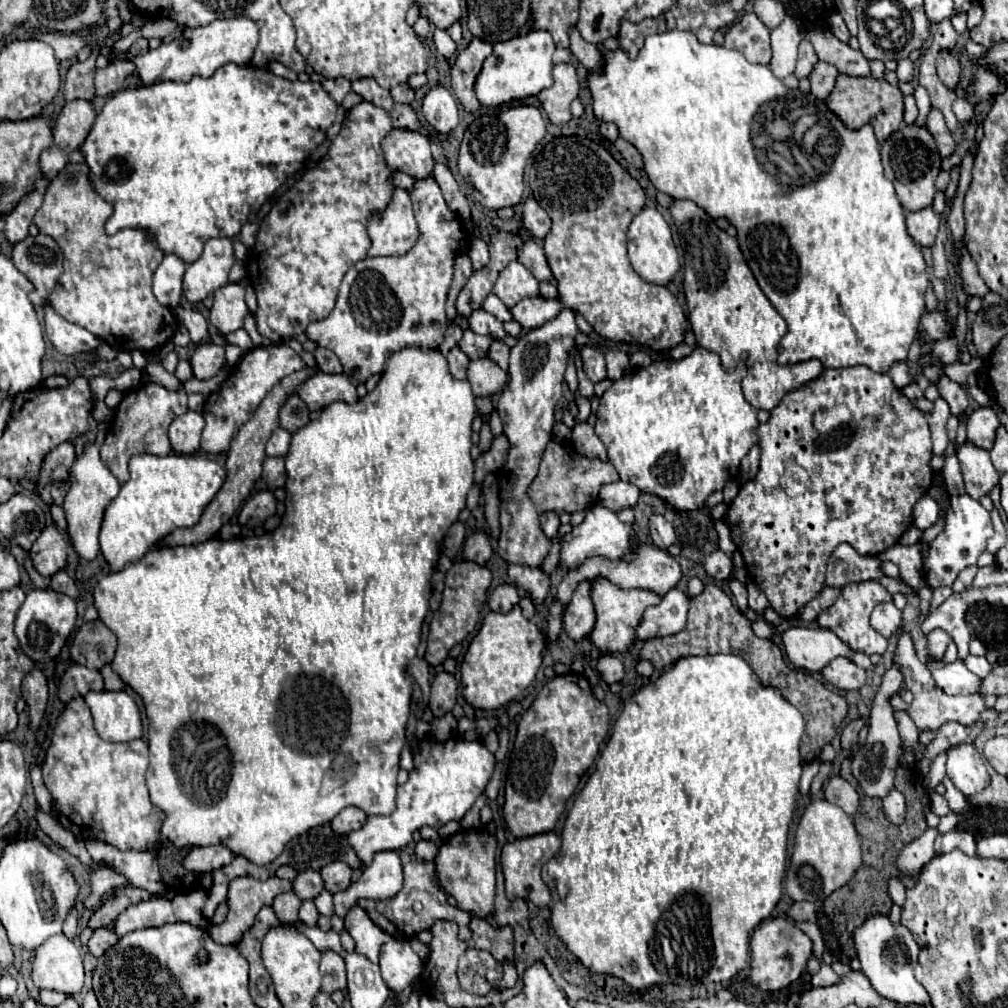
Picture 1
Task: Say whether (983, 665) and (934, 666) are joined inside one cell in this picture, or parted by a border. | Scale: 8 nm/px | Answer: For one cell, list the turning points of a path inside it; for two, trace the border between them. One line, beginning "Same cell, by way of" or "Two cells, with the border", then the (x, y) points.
Two cells, with the border (963, 660), (964, 665), (966, 665), (966, 667), (972, 673), (975, 673), (978, 677), (981, 678)

